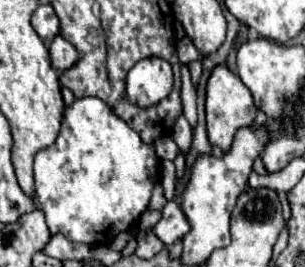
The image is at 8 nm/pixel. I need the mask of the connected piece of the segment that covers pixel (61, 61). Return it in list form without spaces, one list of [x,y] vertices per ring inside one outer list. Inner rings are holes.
[[[61,35],[53,37],[49,43],[47,43],[47,51],[49,51],[49,57],[51,57],[51,65],[57,69],[57,71],[65,71],[69,69],[75,61],[77,61],[77,51],[71,43],[67,43]]]

